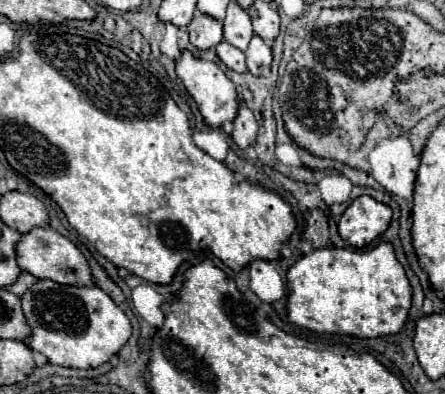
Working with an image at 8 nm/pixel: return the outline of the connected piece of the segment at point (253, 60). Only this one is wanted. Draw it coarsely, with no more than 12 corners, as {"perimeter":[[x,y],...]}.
{"perimeter":[[254,35],[246,49],[252,75],[270,69],[272,47]]}

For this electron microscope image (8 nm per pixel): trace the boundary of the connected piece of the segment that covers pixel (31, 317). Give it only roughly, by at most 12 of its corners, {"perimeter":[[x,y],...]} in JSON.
{"perimeter":[[44,279],[22,295],[30,349],[104,365],[132,335],[96,285]]}

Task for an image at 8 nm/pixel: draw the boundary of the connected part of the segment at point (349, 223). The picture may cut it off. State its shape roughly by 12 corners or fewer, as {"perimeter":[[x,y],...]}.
{"perimeter":[[370,195],[350,203],[338,223],[352,247],[378,239],[392,209]]}

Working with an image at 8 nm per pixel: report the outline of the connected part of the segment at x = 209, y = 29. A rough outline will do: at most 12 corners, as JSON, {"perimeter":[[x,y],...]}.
{"perimeter":[[196,11],[190,41],[210,49],[222,41],[222,23]]}

